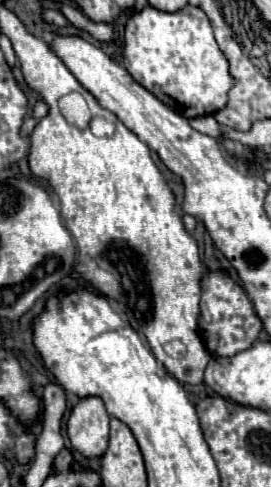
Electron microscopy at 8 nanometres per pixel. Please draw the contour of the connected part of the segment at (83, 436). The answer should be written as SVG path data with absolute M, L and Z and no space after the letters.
M99 397L81 399L67 421L67 433L73 449L87 459L101 459L109 443L109 415Z

